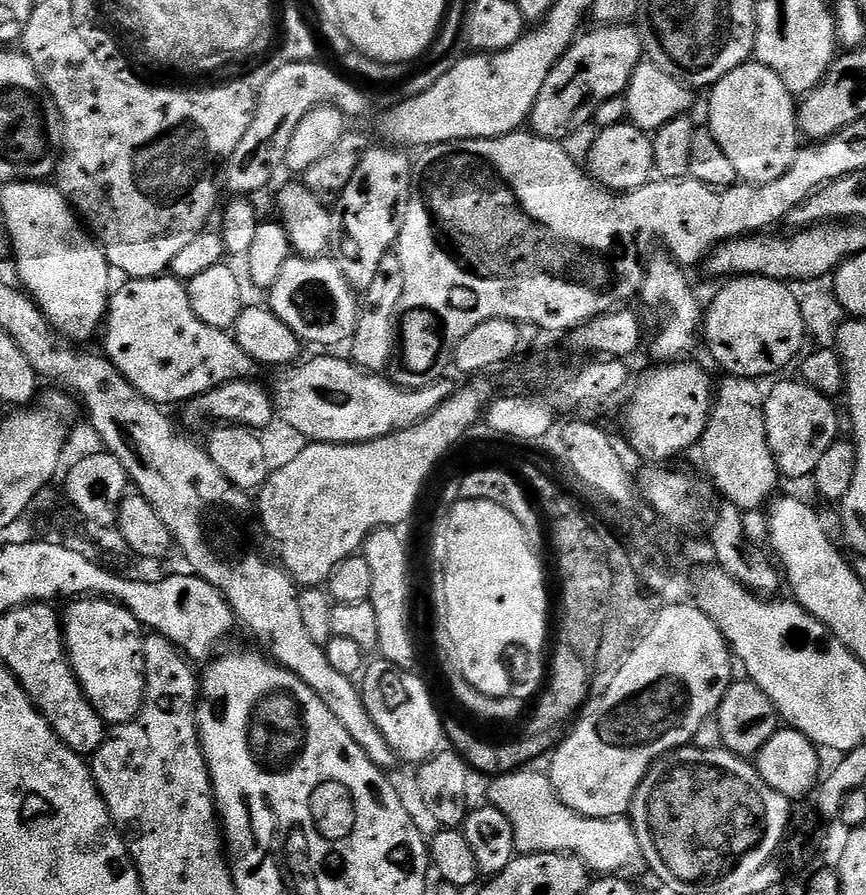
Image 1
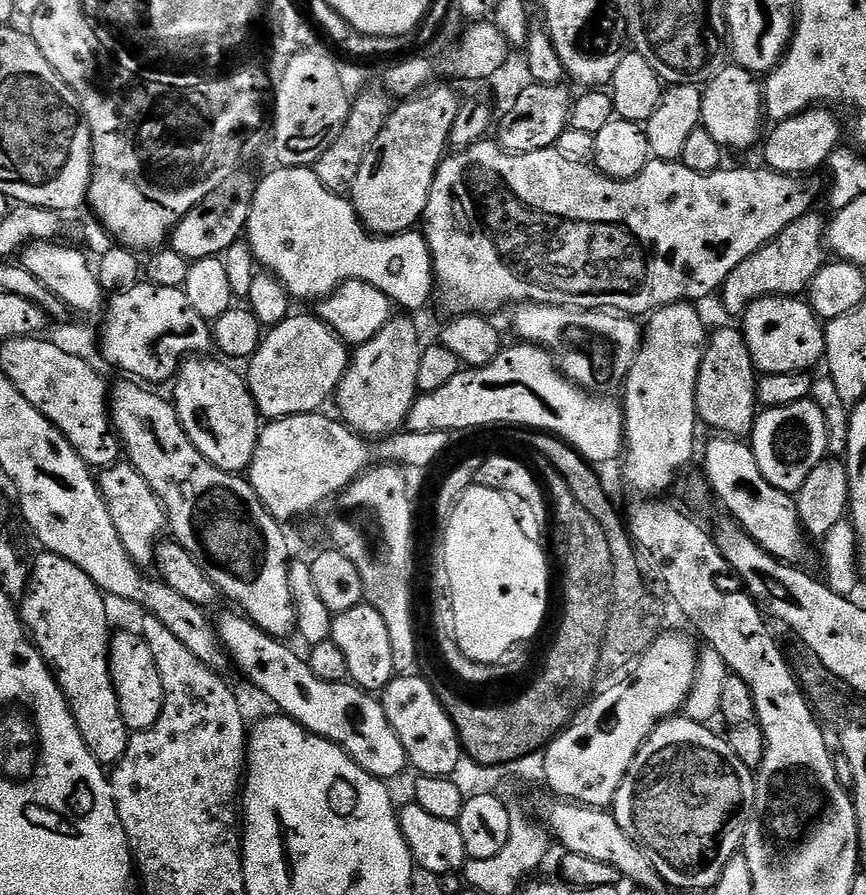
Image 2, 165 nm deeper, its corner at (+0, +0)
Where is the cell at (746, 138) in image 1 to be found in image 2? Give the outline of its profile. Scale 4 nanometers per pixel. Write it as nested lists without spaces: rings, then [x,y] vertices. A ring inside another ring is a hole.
[[[726,66],[703,89],[702,127],[725,150],[752,148],[761,143],[760,127],[766,124],[762,84],[753,73],[739,66]]]

